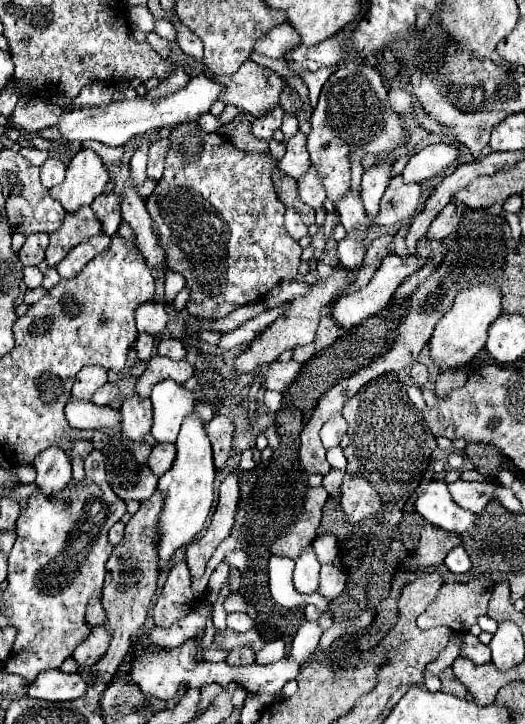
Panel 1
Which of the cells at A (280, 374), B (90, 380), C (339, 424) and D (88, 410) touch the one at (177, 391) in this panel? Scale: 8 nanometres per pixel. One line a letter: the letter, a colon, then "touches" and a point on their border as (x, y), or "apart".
A: apart
B: apart
C: apart
D: apart

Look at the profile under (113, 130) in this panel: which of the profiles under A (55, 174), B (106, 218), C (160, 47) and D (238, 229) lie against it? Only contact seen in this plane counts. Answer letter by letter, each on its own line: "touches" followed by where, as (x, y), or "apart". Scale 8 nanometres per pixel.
A: apart
B: apart
C: apart
D: touches (182, 124)

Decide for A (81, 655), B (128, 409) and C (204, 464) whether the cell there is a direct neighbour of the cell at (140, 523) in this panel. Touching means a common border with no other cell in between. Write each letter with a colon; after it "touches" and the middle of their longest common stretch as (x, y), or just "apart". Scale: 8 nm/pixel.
A: touches (109, 645)
B: apart
C: touches (157, 526)

